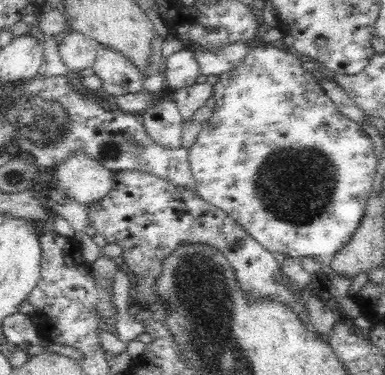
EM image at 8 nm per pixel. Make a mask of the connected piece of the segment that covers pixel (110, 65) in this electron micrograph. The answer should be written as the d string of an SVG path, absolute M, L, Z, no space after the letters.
M98 44L97 56L92 66L101 78L103 90L114 97L136 94L144 90L144 77L128 58Z

